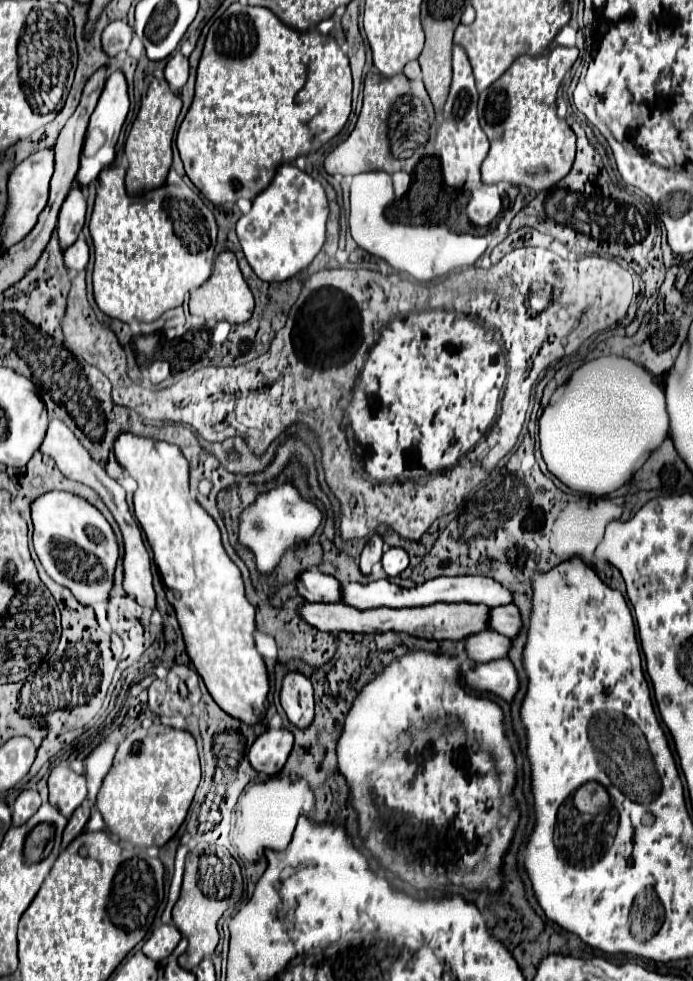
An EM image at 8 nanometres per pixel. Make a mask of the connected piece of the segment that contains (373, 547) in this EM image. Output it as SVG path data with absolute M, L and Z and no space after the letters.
M372 535L366 543L362 555L360 555L360 571L362 575L370 575L374 563L378 563L382 557L382 539L378 535Z

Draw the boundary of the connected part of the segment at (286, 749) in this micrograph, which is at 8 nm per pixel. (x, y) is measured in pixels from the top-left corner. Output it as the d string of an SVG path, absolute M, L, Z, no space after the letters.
M288 729L264 731L262 735L256 737L248 753L252 767L264 775L276 775L284 767L292 751L292 741L294 737Z

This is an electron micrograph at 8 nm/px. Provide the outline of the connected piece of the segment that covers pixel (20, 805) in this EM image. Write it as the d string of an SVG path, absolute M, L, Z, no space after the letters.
M26 789L18 795L18 799L14 801L14 809L12 809L12 825L22 825L26 823L40 807L40 795L36 789Z

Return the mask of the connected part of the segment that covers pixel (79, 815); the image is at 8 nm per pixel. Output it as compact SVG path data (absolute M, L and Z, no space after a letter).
M84 803L84 805L80 805L78 807L78 811L70 817L70 821L68 821L68 825L66 825L66 829L64 829L64 837L62 837L62 847L66 847L82 829L84 829L84 825L86 825L86 821L88 821L88 817L90 817L90 807Z

